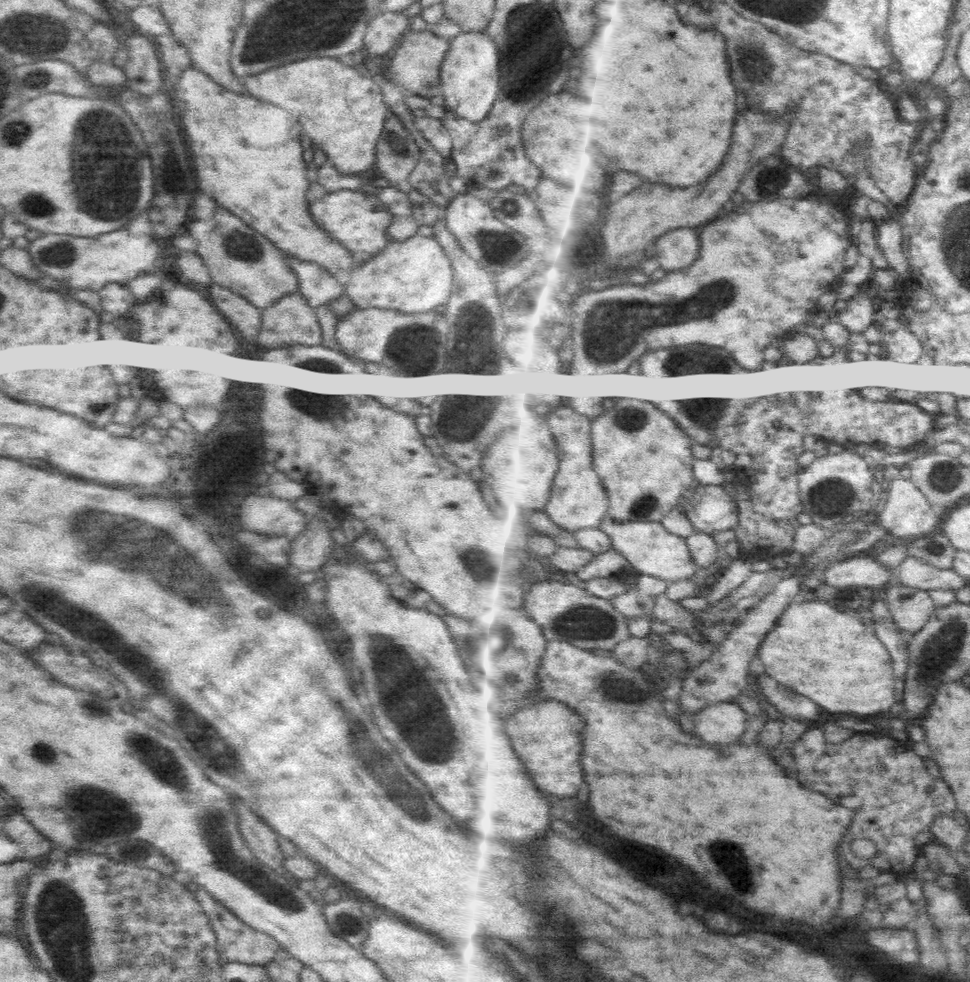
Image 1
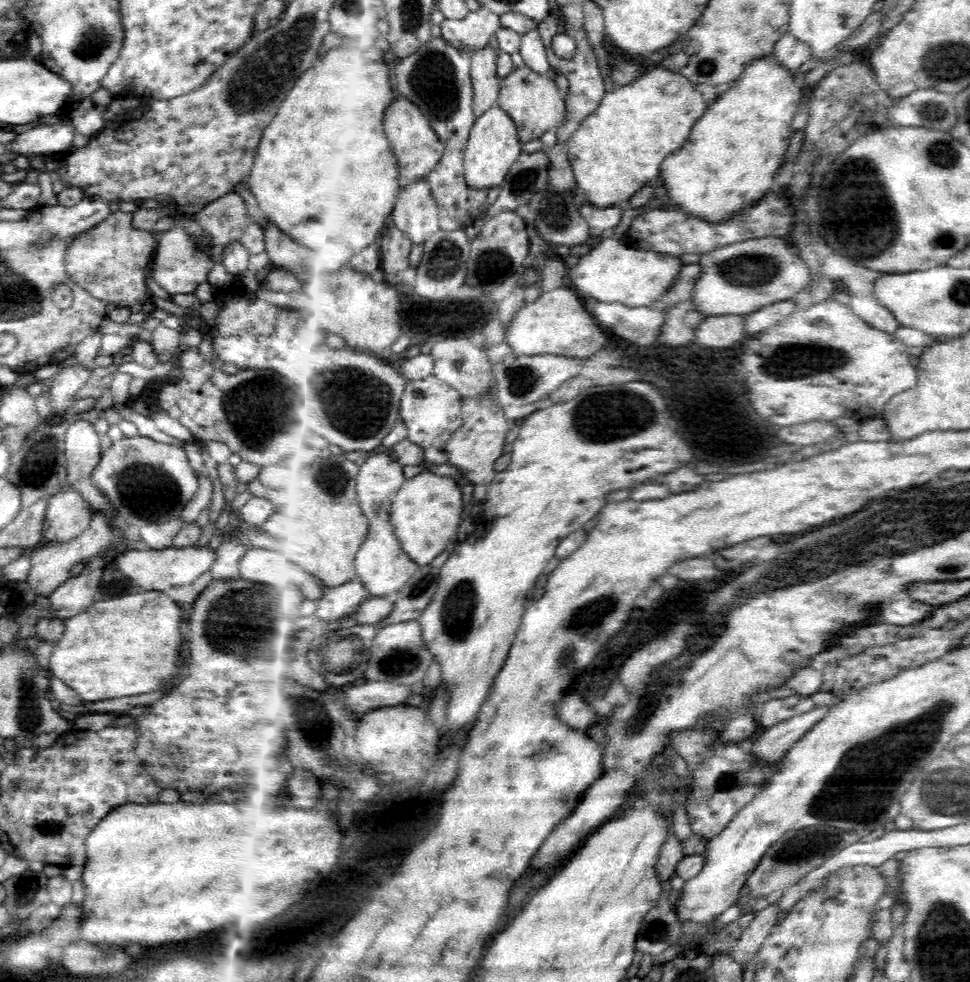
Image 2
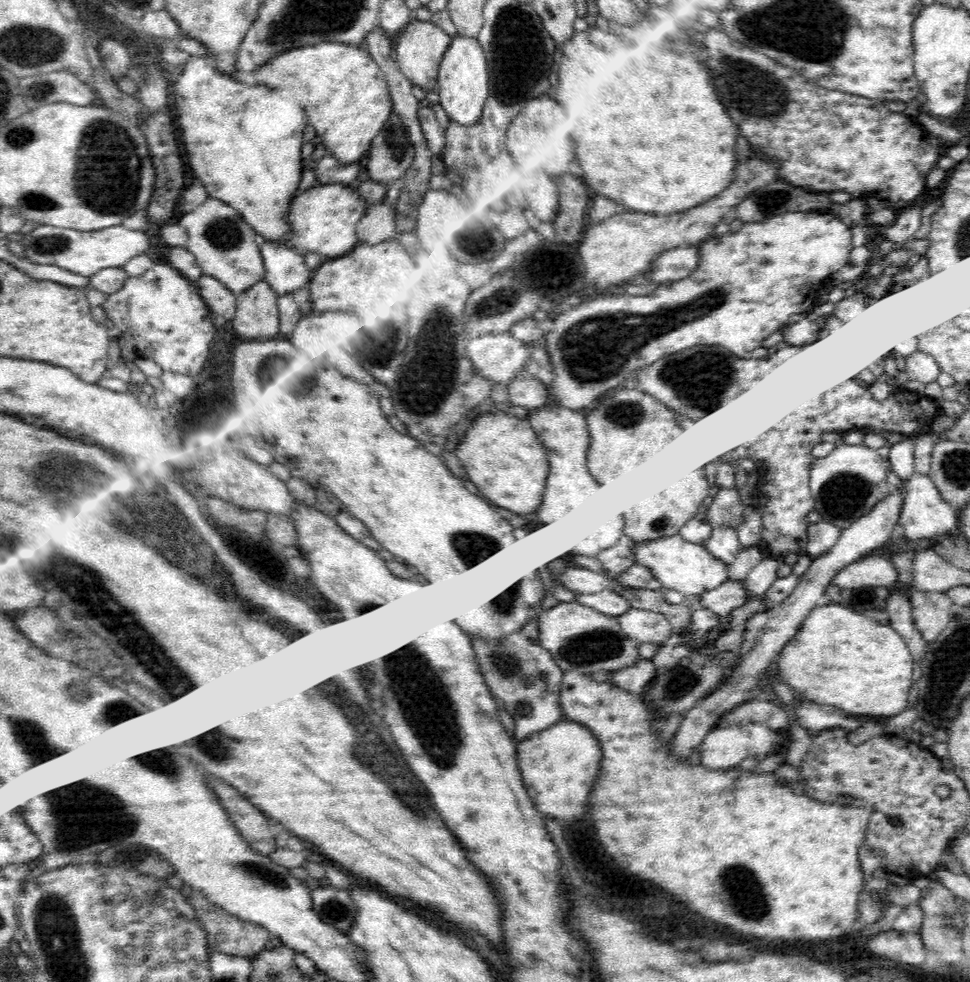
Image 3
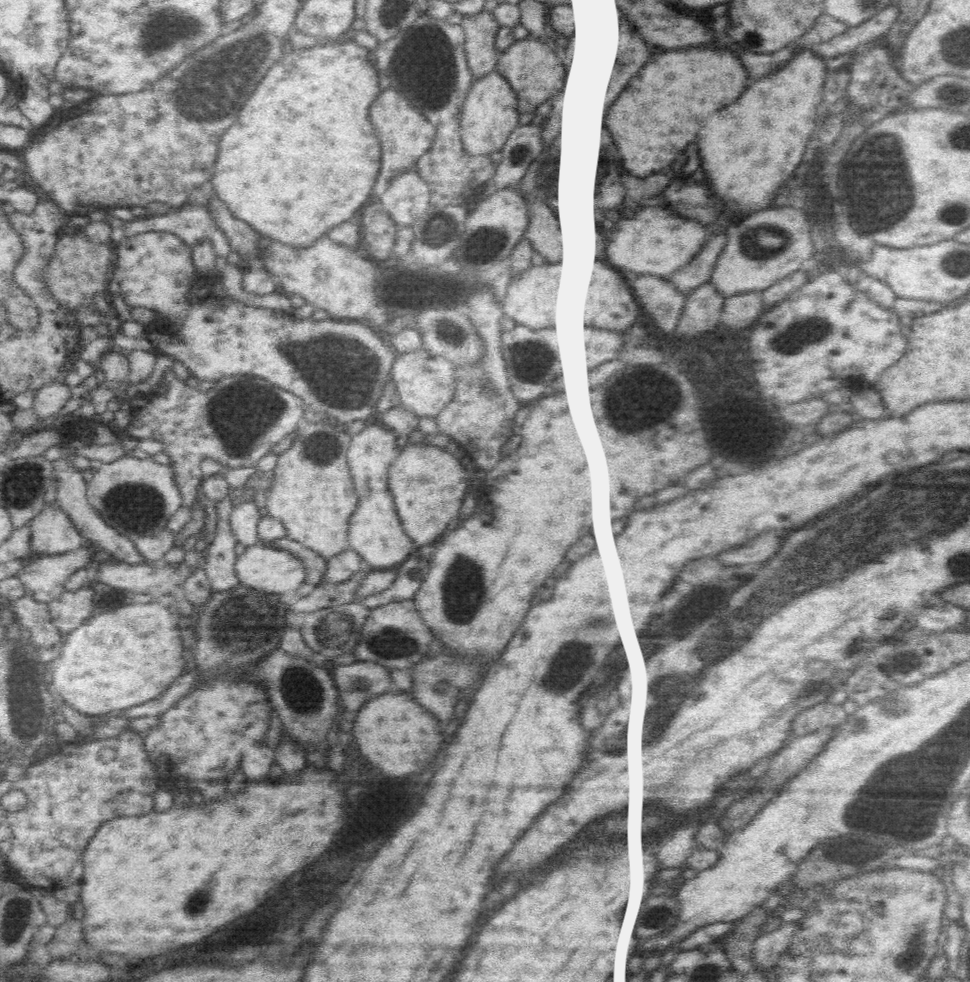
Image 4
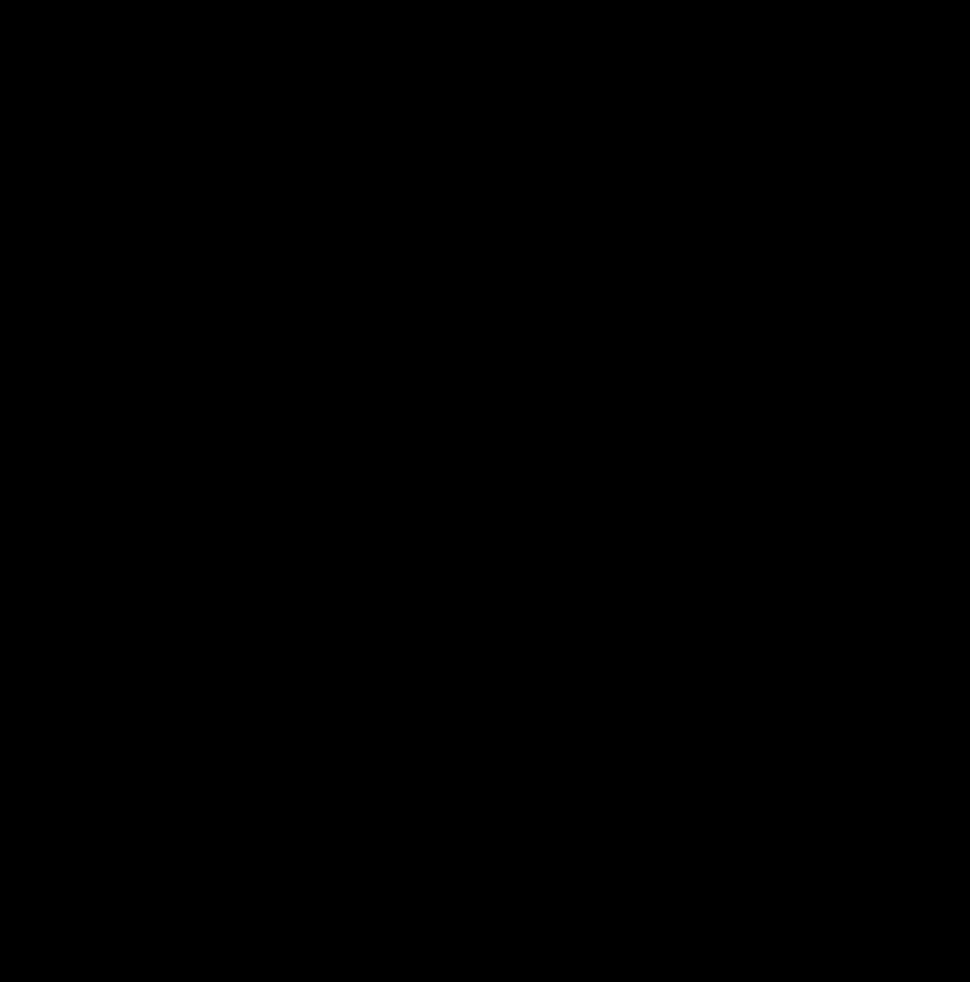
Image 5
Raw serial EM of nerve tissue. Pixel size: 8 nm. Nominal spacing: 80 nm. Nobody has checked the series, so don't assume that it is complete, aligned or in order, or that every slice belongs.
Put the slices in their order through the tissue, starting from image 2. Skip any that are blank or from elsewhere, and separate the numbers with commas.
2, 4, 3, 1

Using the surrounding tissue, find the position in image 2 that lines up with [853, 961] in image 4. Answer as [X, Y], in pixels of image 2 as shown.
[809, 948]

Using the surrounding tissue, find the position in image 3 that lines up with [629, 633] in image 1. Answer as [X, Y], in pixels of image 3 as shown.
[644, 648]

